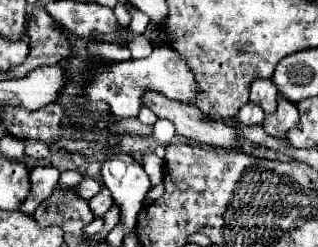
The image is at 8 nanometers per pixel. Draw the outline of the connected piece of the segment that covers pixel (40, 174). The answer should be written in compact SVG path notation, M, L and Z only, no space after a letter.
M34 166L30 168L30 194L26 200L20 204L20 212L24 214L34 214L36 206L44 202L52 190L56 188L60 178L60 170L54 166Z

